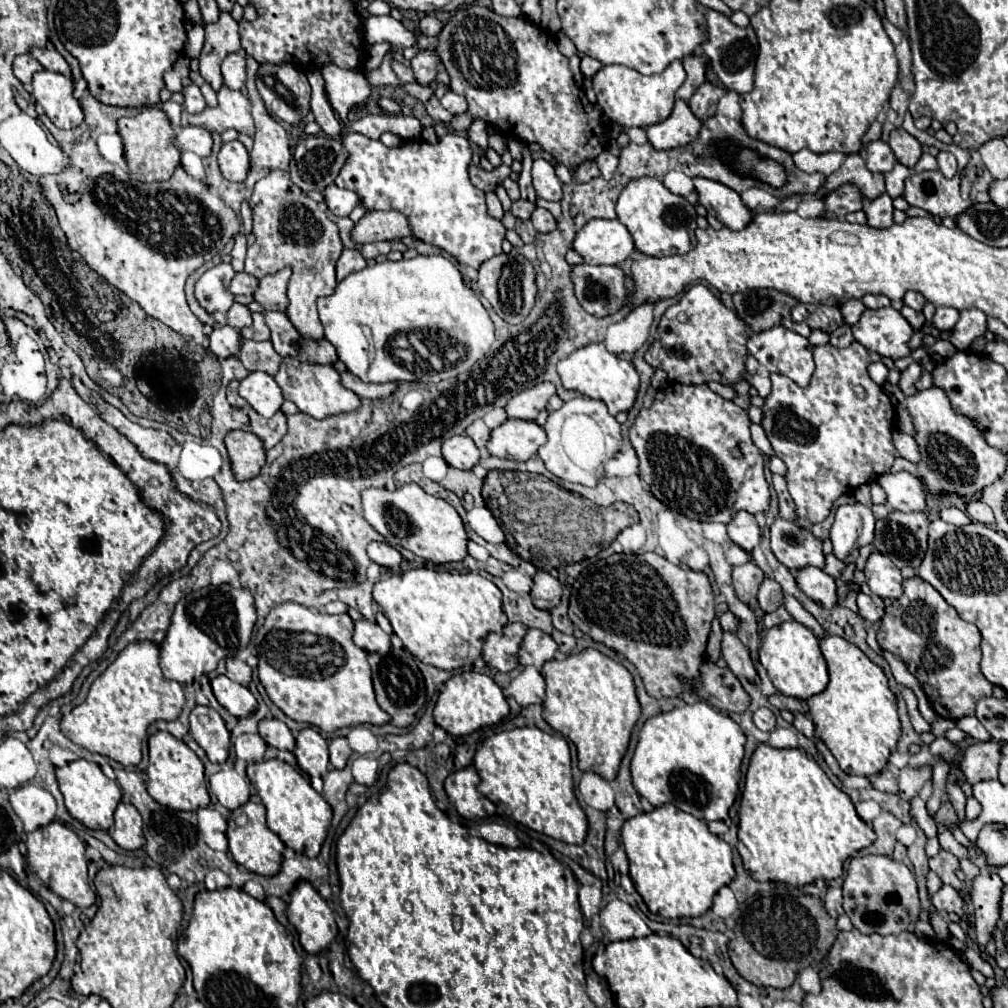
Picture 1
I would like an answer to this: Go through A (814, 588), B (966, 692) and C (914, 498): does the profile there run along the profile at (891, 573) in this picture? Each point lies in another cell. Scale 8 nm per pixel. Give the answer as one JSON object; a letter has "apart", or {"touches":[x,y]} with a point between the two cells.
{"A":"apart","B":{"touches":[902,591]},"C":"apart"}

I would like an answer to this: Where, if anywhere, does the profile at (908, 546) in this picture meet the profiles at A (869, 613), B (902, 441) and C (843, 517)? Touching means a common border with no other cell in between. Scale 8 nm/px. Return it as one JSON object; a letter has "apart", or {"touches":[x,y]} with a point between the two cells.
{"A":"apart","B":"apart","C":{"touches":[873,531]}}

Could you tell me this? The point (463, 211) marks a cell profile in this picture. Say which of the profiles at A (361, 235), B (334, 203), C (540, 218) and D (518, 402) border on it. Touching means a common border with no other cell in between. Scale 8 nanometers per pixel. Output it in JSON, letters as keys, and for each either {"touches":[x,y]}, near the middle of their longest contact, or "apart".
{"A":{"touches":[396,211]},"B":{"touches":[350,191]},"C":"apart","D":"apart"}

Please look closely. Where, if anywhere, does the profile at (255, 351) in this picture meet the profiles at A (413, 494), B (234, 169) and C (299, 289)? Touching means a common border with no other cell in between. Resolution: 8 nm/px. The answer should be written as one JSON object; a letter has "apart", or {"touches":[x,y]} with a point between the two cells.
{"A":"apart","B":"apart","C":"apart"}

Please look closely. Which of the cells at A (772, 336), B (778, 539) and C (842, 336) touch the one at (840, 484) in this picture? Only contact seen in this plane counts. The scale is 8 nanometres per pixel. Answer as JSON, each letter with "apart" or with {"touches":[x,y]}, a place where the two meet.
{"A":{"touches":[792,379]},"B":{"touches":[801,527]},"C":{"touches":[840,347]}}

